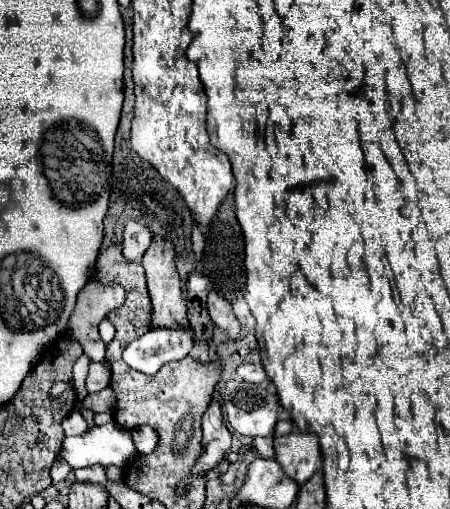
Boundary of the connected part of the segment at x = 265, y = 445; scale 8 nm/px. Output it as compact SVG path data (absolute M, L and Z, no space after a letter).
M256 437L254 439L254 447L260 453L260 457L272 457L274 449L272 449L272 437Z

